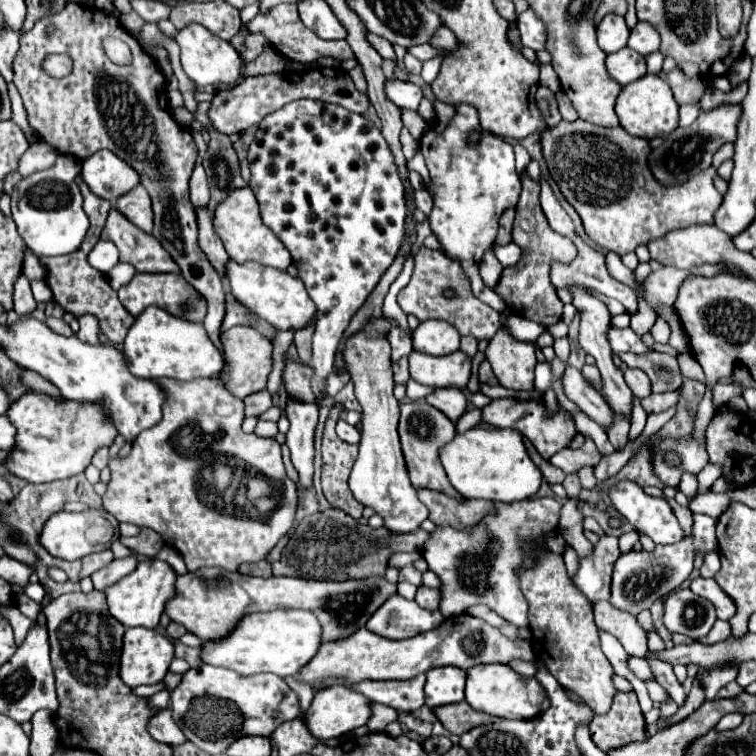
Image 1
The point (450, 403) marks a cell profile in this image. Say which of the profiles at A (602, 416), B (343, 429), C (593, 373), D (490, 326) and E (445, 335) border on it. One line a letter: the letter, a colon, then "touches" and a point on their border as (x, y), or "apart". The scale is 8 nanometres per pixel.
A: apart
B: apart
C: apart
D: apart
E: apart

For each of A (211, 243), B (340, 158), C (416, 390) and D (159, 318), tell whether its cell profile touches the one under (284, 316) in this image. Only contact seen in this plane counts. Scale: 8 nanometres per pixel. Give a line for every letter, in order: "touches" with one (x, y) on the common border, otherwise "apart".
A: touches (225, 269)
B: touches (308, 295)
C: apart
D: apart

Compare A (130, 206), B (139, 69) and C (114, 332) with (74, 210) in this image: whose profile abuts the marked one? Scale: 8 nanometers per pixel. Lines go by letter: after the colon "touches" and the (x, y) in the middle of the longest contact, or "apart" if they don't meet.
A: apart
B: touches (72, 156)
C: touches (86, 216)

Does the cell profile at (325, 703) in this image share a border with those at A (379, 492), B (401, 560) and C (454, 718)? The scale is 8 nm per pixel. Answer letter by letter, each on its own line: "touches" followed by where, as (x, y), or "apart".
A: apart
B: apart
C: apart

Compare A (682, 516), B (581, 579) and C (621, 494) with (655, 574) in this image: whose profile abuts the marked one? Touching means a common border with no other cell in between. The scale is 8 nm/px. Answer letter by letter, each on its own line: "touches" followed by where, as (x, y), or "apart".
A: touches (691, 526)
B: touches (611, 576)
C: touches (671, 542)

